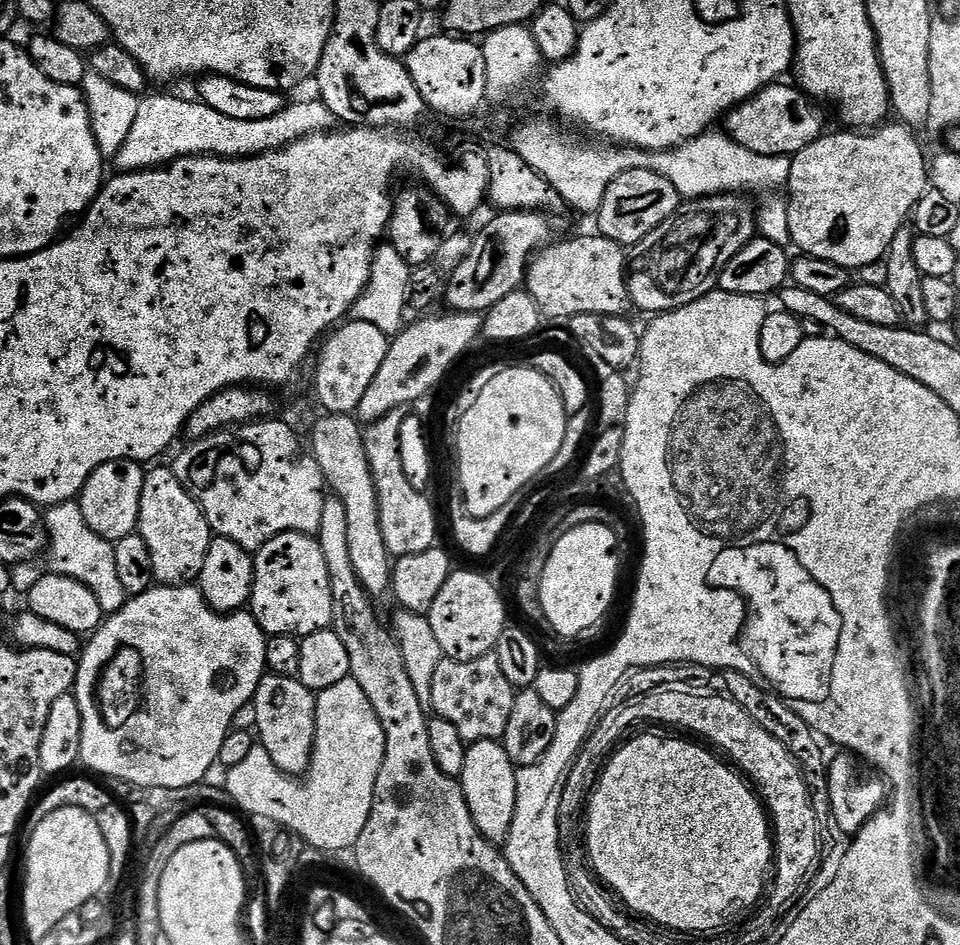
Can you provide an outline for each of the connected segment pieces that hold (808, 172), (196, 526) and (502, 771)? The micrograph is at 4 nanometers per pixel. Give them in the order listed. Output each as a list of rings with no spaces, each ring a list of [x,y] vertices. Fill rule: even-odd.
[[[885,122],[875,130],[860,131],[860,130],[843,130],[844,132],[836,132],[825,134],[817,138],[814,142],[810,142],[810,146],[806,146],[802,151],[797,152],[792,157],[792,165],[790,166],[790,174],[786,185],[786,203],[789,210],[790,228],[792,234],[793,245],[800,247],[801,253],[816,256],[818,259],[824,259],[826,262],[836,263],[840,267],[849,270],[856,268],[871,269],[873,264],[879,260],[885,259],[888,254],[888,247],[894,242],[894,238],[898,234],[898,230],[905,227],[909,223],[910,217],[916,211],[916,203],[924,197],[924,193],[930,187],[928,181],[928,160],[924,157],[924,148],[920,145],[920,140],[915,136],[913,129],[904,122]]]
[[[149,467],[144,473],[138,535],[146,538],[154,558],[154,574],[164,586],[195,581],[214,539],[212,527],[208,525],[200,503],[171,467]]]
[[[483,740],[468,745],[466,766],[462,766],[458,783],[464,791],[470,814],[478,826],[480,835],[486,840],[504,842],[508,839],[508,831],[514,822],[514,810],[518,802],[516,769],[517,765],[512,763],[500,740]]]

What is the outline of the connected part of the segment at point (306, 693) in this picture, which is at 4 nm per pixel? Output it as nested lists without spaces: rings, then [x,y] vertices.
[[[266,674],[260,680],[254,697],[255,731],[259,743],[274,758],[276,765],[289,774],[307,773],[312,765],[312,747],[316,741],[316,698],[295,676]]]

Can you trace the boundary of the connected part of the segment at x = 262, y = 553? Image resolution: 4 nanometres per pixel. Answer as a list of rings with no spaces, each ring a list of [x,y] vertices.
[[[283,532],[255,553],[250,611],[268,636],[303,638],[329,627],[338,609],[332,593],[330,570],[315,535]]]

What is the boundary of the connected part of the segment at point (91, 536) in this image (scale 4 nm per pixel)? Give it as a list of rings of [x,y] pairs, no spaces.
[[[76,500],[51,505],[47,509],[46,519],[50,545],[46,556],[52,559],[51,571],[57,576],[70,576],[94,590],[104,613],[117,612],[124,605],[126,593],[121,579],[118,578],[113,541],[104,540],[90,528]]]

